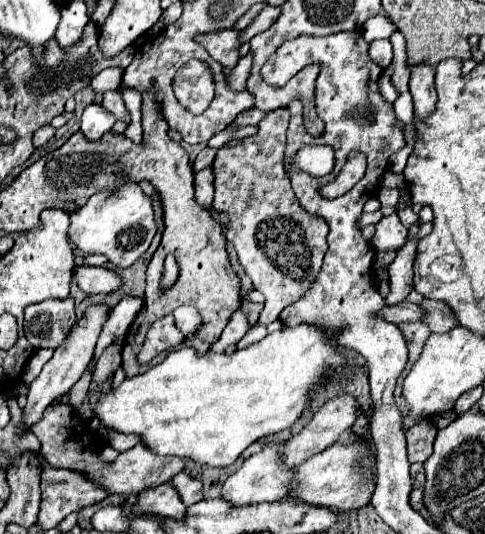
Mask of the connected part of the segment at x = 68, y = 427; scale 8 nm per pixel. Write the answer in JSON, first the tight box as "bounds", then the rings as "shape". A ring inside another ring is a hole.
{"bounds":[32,405,188,495],"shape":[[[54,405],[48,407],[42,421],[32,427],[32,433],[38,437],[42,443],[42,455],[48,459],[52,467],[64,467],[70,471],[80,471],[84,473],[94,485],[106,489],[110,495],[138,495],[144,489],[154,489],[156,485],[166,483],[170,477],[180,473],[188,459],[178,459],[178,457],[160,457],[148,451],[144,445],[136,445],[116,457],[114,463],[102,461],[98,457],[98,447],[94,445],[92,435],[86,433],[86,423],[68,405]]]}

